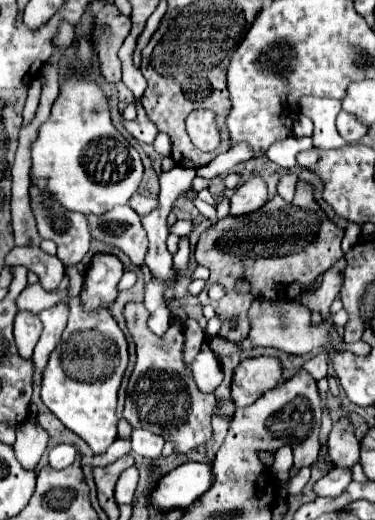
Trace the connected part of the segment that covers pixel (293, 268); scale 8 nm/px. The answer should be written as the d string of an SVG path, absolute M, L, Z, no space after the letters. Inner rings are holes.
M298 181L292 201L284 201L280 195L270 199L260 211L252 215L228 215L210 225L198 239L194 259L198 265L210 269L210 279L198 295L202 305L212 305L222 323L220 337L240 343L250 333L250 325L244 319L254 299L270 303L296 303L304 293L312 293L310 285L320 273L324 273L338 257L344 255L340 249L344 229L328 219L314 199L314 187ZM236 279L248 279L252 283L252 295L236 295ZM218 281L226 287L226 297L220 301L208 299L208 287ZM238 315L238 329L228 329L228 317Z

